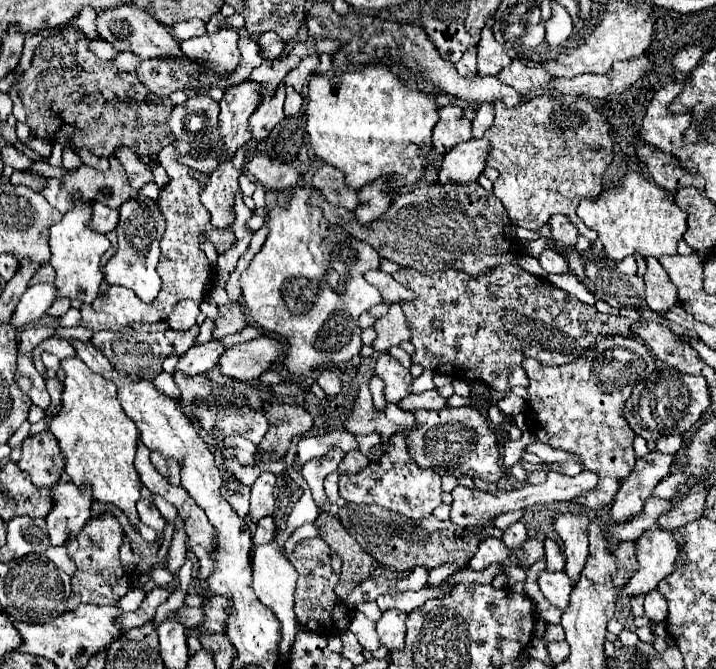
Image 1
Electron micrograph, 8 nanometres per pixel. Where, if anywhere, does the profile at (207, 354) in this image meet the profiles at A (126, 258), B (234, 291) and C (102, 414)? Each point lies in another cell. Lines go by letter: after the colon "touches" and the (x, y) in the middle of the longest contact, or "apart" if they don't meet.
A: apart
B: apart
C: apart

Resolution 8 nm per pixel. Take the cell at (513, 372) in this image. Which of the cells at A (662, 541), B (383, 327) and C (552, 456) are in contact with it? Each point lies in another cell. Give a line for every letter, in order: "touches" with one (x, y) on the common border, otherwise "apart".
A: apart
B: touches (406, 321)
C: apart

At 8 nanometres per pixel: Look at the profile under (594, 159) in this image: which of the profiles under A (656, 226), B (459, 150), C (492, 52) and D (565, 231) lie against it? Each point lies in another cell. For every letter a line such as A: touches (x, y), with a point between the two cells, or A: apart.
A: touches (581, 219)
B: touches (489, 149)
C: touches (504, 68)
D: touches (568, 217)

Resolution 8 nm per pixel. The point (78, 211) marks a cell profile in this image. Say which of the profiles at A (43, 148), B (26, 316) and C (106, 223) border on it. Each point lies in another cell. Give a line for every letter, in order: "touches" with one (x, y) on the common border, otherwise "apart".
A: apart
B: touches (56, 290)
C: touches (91, 221)

